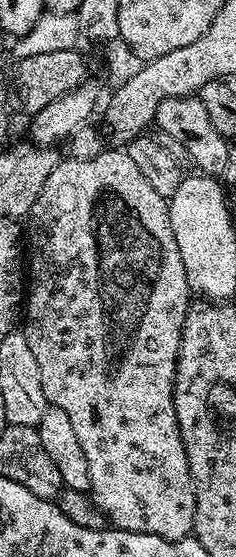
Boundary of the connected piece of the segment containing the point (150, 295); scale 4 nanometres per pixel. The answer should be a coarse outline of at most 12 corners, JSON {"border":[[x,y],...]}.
{"border":[[126,150],[60,159],[21,330],[110,527],[192,535],[189,307]]}

